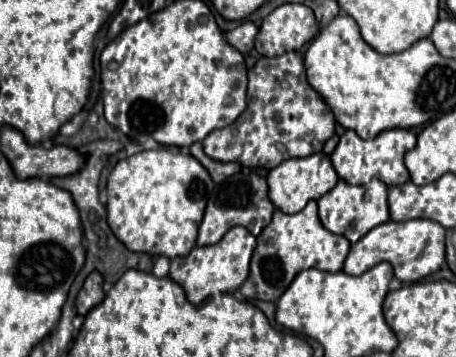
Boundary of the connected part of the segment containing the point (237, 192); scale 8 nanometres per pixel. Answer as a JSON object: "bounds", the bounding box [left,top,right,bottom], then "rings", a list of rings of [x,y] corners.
{"bounds":[198,172,274,246],"rings":[[[250,172],[250,174],[234,174],[230,178],[226,178],[224,182],[220,182],[206,206],[206,214],[204,220],[200,224],[200,234],[198,234],[198,246],[210,246],[210,244],[218,244],[222,240],[222,236],[232,228],[232,226],[244,226],[248,228],[254,236],[258,236],[262,232],[262,228],[268,226],[268,222],[272,220],[274,214],[274,206],[268,198],[268,186],[266,180],[260,178],[258,174]]]}

